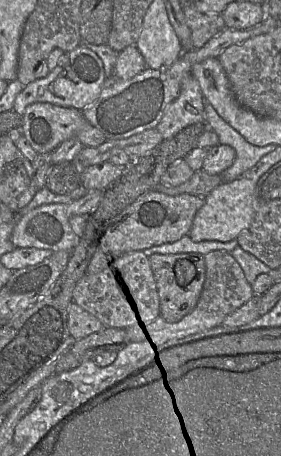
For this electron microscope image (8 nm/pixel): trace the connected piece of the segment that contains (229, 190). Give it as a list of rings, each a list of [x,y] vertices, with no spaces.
[[[245,176],[223,182],[205,198],[204,205],[196,213],[188,236],[200,241],[234,241],[252,221],[256,183]]]

